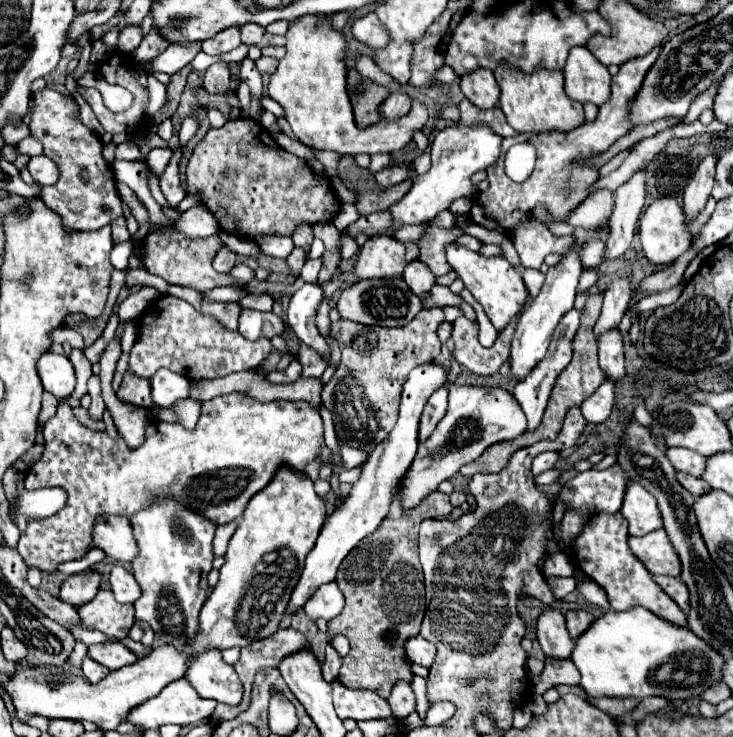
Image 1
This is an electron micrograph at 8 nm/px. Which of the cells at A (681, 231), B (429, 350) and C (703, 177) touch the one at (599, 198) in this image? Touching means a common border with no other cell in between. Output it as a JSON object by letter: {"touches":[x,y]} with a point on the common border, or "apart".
{"A":"apart","B":"apart","C":"apart"}

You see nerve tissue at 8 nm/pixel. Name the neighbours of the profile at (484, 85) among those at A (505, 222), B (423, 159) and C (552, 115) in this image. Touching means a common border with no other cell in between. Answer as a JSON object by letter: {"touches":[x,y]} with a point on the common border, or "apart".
{"A":{"touches":[480,107]},"B":"apart","C":{"touches":[499,86]}}

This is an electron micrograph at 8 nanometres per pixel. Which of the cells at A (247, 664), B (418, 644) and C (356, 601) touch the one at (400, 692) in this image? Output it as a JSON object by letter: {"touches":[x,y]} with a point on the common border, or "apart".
{"A":"apart","B":"apart","C":{"touches":[396,683]}}

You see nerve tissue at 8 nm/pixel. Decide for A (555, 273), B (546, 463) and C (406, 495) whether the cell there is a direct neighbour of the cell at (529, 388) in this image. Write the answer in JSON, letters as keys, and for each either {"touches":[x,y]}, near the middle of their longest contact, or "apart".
{"A":{"touches":[547,347]},"B":"apart","C":{"touches":[521,409]}}

